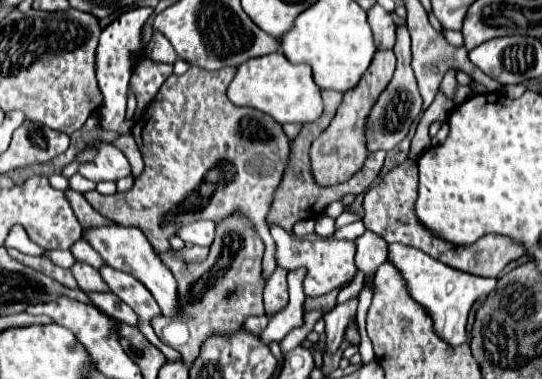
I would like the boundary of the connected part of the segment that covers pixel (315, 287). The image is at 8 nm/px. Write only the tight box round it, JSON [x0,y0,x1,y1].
[270,225,356,297]

